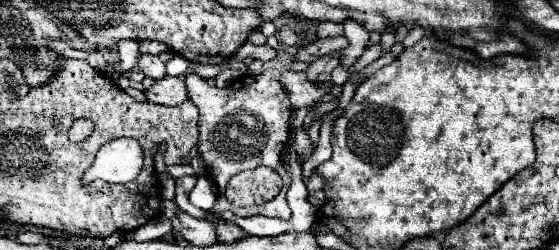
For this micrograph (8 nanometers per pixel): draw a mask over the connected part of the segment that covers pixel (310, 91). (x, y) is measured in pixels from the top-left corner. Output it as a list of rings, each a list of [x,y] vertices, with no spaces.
[[[284,72],[280,76],[280,82],[294,108],[312,106],[326,94],[326,88],[310,82],[304,72]]]

